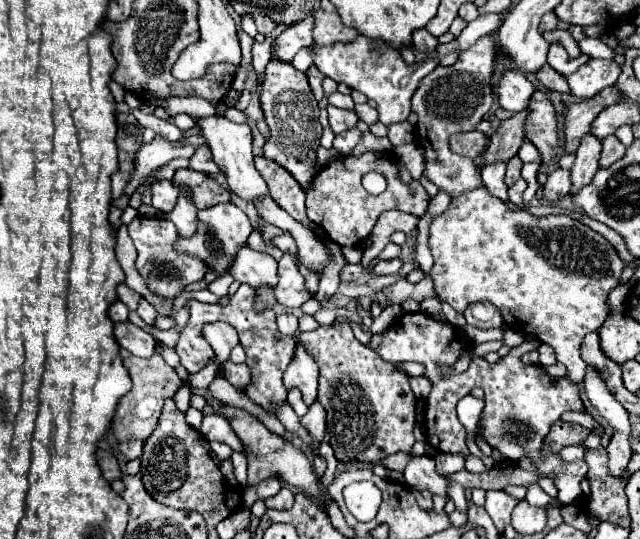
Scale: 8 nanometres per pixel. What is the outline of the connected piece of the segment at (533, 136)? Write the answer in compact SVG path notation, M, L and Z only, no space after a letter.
M534 90L526 110L530 112L530 116L526 118L526 126L524 126L526 138L538 148L544 162L552 162L556 148L560 146L560 140L556 134L554 106L544 92Z

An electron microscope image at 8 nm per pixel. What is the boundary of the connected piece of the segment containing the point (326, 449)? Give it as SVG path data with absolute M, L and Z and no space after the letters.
M328 441L321 442L319 448L319 455L322 456L327 462L327 470L328 468L332 468L332 470L336 470L338 465L338 460L335 457L334 450L330 446Z

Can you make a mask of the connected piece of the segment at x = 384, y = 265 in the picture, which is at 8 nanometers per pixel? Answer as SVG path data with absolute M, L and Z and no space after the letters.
M392 258L392 260L382 260L376 264L374 268L374 274L396 274L402 266L402 260L400 258Z

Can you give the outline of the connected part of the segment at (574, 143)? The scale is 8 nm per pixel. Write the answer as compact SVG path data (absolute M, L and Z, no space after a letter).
M616 86L604 88L596 96L588 100L580 100L572 104L564 118L564 150L568 154L574 154L578 148L578 140L590 132L590 126L594 118L608 106L616 104L620 100L620 92L616 92Z

